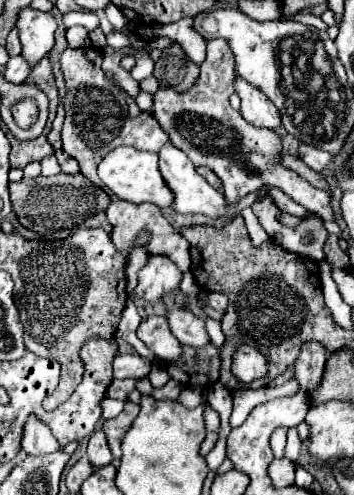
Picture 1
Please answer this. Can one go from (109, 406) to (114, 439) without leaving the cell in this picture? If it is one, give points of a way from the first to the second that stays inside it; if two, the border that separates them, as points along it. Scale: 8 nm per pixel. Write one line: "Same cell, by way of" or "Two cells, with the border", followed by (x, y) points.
Two cells, with the border (102, 421), (107, 421), (111, 418), (115, 418), (116, 416), (118, 416), (124, 409), (125, 401)

